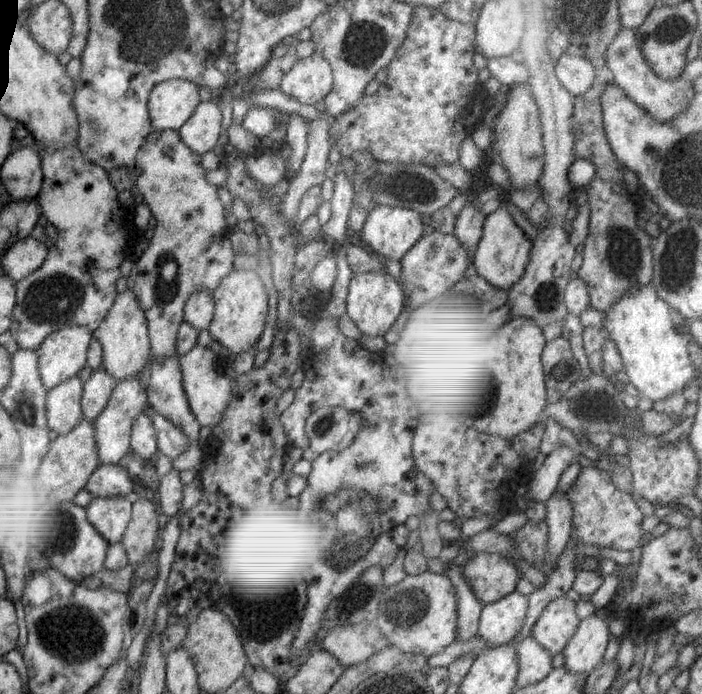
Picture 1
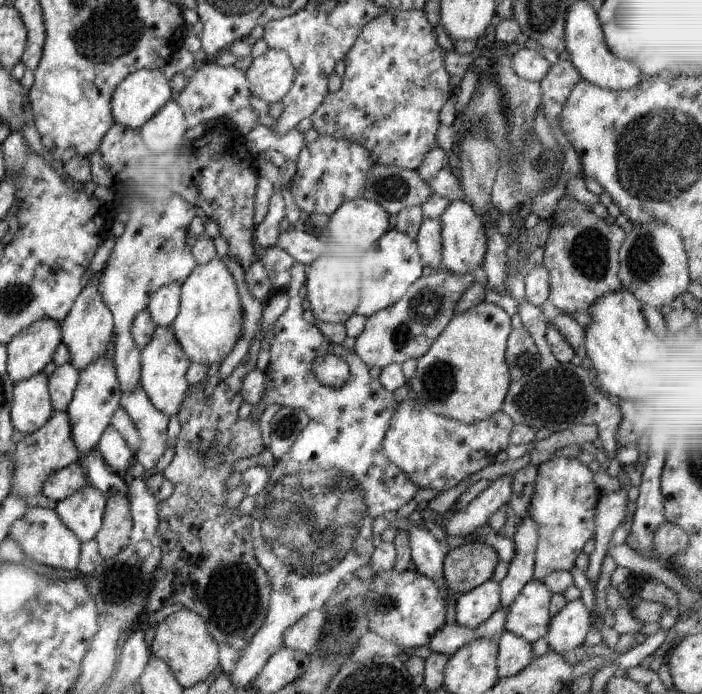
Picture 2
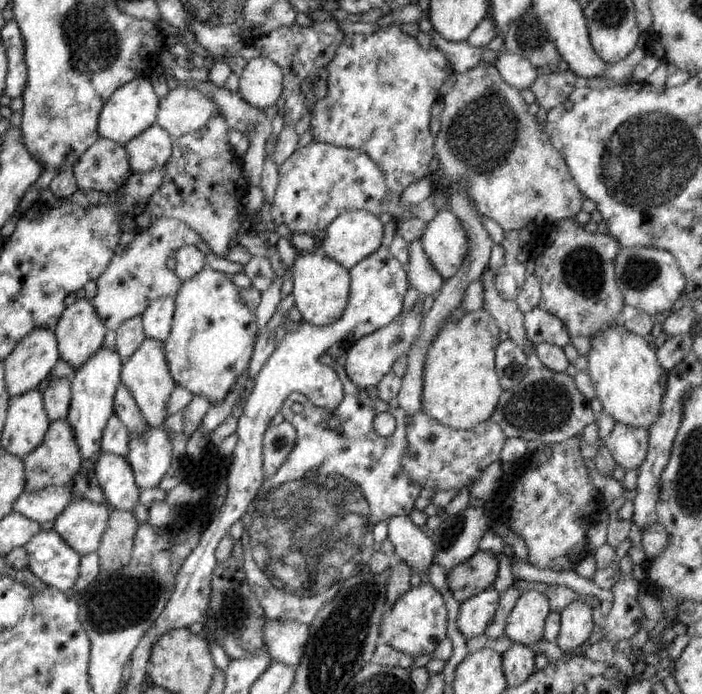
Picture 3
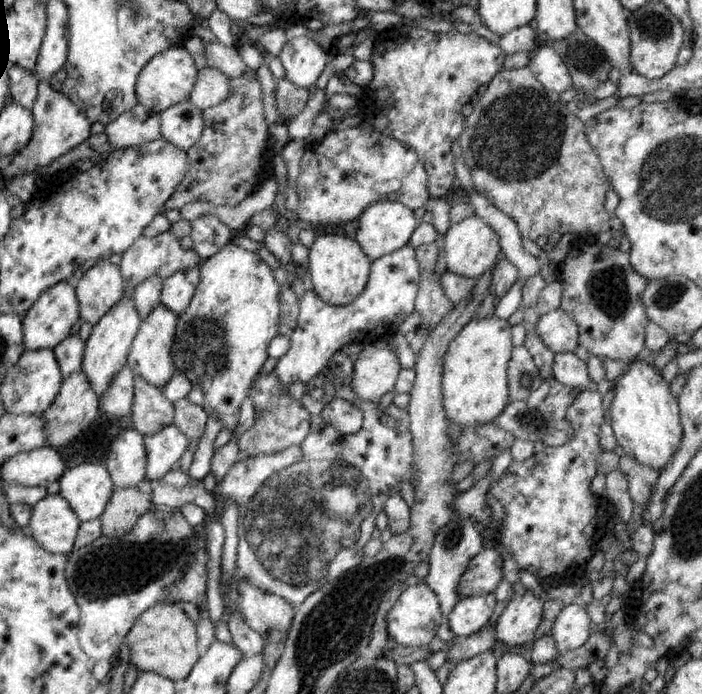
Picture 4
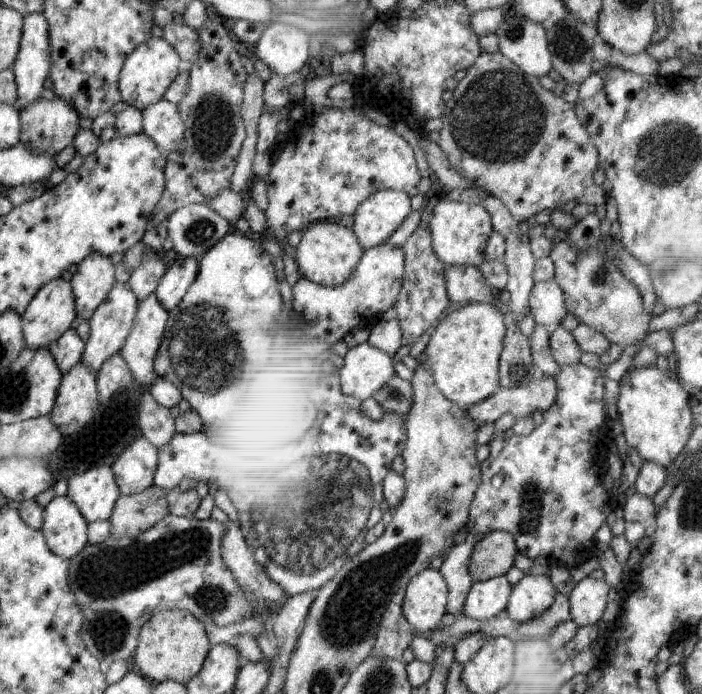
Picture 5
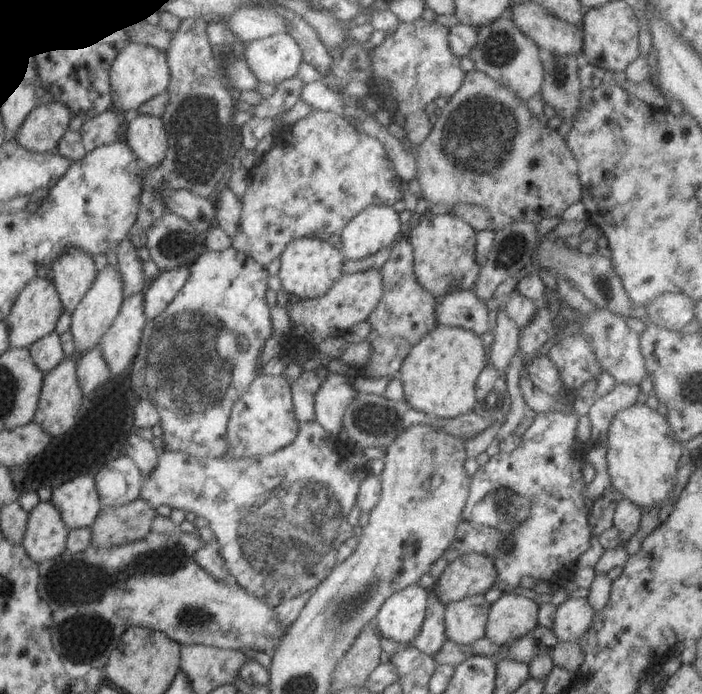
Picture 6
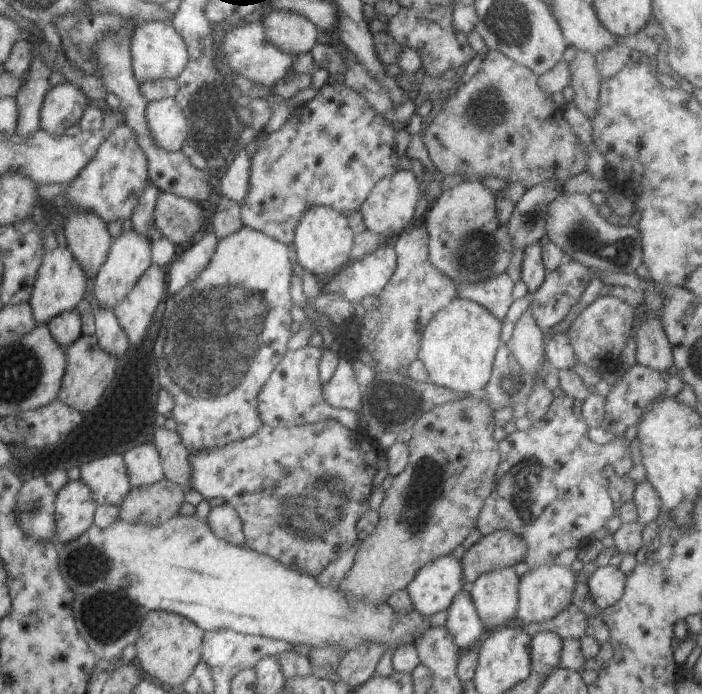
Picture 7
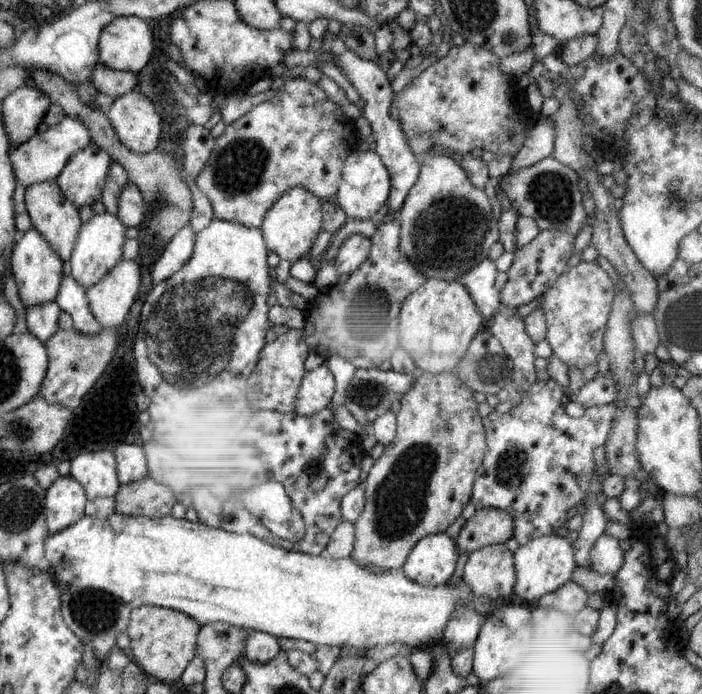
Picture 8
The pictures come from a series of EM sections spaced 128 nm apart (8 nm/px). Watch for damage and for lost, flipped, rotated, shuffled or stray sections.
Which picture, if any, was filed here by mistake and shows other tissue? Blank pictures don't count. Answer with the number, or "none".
none

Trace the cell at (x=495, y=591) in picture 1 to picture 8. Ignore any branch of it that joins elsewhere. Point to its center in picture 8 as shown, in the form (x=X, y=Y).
(x=486, y=526)

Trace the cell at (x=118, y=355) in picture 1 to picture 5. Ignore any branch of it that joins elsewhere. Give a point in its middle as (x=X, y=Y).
(x=94, y=278)

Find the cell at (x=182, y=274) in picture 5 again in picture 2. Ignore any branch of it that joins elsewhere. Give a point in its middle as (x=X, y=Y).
(x=163, y=306)

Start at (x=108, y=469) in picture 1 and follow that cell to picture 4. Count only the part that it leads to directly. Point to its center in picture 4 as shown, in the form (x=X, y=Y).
(x=38, y=468)

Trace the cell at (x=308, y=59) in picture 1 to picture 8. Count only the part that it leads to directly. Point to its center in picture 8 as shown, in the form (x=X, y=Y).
(x=253, y=5)

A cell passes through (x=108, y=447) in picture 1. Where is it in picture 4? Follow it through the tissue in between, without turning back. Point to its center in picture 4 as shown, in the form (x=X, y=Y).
(x=105, y=352)

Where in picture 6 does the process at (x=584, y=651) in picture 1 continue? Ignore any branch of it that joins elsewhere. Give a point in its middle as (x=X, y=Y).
(x=572, y=619)

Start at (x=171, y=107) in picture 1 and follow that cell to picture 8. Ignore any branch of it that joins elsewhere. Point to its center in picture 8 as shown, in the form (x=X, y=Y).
(x=126, y=44)

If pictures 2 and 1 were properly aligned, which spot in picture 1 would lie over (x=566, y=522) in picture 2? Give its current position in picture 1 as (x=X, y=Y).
(x=596, y=532)

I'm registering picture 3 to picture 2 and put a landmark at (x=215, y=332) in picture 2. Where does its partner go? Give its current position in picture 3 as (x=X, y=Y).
(x=206, y=350)

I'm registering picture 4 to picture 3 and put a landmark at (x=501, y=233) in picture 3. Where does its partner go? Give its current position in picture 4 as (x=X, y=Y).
(x=525, y=240)

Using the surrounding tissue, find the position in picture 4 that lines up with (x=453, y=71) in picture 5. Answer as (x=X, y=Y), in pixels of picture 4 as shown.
(x=474, y=85)

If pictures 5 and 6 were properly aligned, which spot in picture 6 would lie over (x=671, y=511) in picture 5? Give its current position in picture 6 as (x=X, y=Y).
(x=647, y=538)

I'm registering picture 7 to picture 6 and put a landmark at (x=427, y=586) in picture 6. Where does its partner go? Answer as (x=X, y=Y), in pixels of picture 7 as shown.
(x=452, y=564)

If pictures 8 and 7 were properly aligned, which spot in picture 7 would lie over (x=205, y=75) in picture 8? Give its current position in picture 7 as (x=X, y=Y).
(x=238, y=81)

